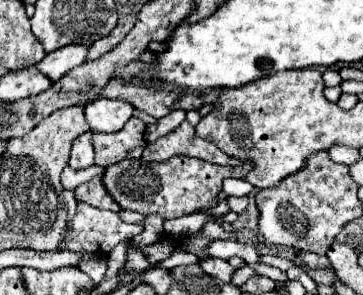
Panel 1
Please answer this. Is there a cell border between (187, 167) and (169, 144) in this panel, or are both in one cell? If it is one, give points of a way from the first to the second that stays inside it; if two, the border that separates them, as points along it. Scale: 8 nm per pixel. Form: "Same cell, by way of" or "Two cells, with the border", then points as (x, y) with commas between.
Two cells, with the border (141, 159), (147, 162), (164, 162), (173, 158), (174, 155), (185, 155), (200, 158), (213, 164), (232, 167), (237, 167), (247, 162)

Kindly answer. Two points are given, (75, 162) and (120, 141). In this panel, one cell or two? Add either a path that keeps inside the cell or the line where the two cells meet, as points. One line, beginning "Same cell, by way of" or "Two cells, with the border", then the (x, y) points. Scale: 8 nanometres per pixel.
Two cells, with the border (91, 132), (91, 144), (94, 148), (95, 165)

